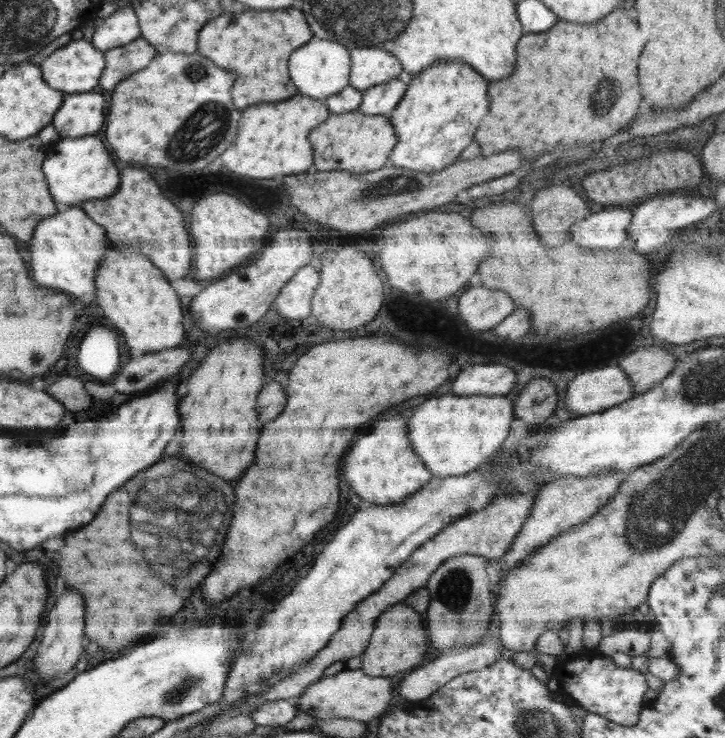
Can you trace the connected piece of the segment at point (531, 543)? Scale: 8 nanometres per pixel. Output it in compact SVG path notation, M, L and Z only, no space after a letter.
M622 471L614 472L614 474L598 474L595 477L586 476L566 476L558 478L556 482L550 482L546 486L540 488L534 506L530 515L526 517L526 523L522 525L517 539L511 544L504 555L504 559L500 561L500 570L498 570L498 581L494 586L493 596L498 594L498 584L502 582L504 574L508 574L510 570L518 568L526 556L534 554L536 550L540 550L542 546L548 544L552 538L558 537L560 534L566 533L573 526L585 523L591 516L594 516L604 506L622 484L622 478L626 473Z

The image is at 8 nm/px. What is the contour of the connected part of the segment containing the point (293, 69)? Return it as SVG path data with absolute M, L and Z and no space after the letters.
M314 36L304 46L300 46L300 50L296 50L288 62L290 80L294 82L298 93L321 100L338 94L349 85L350 69L350 51L345 46Z

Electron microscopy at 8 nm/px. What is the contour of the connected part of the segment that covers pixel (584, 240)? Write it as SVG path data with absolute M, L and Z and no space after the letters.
M600 210L570 227L570 238L575 246L589 250L612 250L622 248L627 238L627 229L632 220L628 210Z

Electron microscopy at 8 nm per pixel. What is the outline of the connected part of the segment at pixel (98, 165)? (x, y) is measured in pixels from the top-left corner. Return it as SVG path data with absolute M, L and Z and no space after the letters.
M94 136L60 139L50 148L44 160L42 172L46 176L54 202L60 202L66 206L78 206L86 200L110 198L110 194L118 190L116 186L120 186L118 168L114 166L104 144Z

